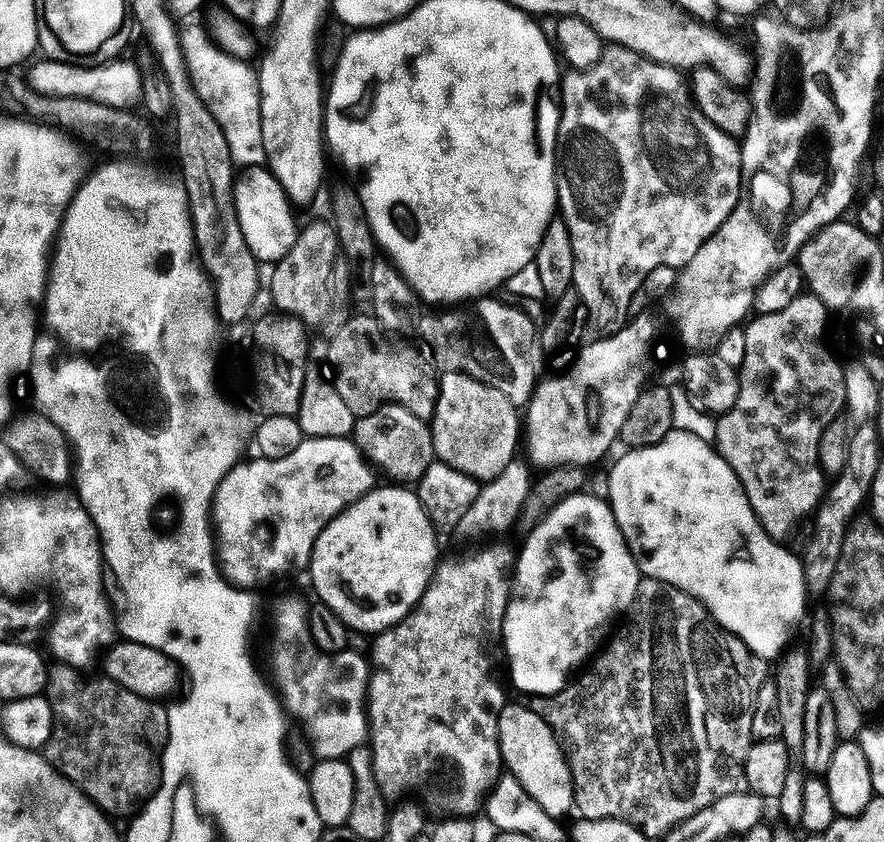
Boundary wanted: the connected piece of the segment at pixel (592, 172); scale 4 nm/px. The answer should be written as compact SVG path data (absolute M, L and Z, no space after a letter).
M623 46L605 47L594 66L565 71L558 85L558 103L560 125L556 131L556 203L559 219L563 220L566 230L570 230L570 246L574 246L572 288L575 295L580 297L583 311L592 315L593 322L613 333L629 323L628 311L634 308L636 291L640 289L640 283L644 281L646 274L650 274L650 270L658 266L670 266L677 270L683 268L736 209L742 191L740 144L718 130L718 126L714 126L714 122L710 122L710 118L702 114L693 99L689 81L681 69L659 64Z

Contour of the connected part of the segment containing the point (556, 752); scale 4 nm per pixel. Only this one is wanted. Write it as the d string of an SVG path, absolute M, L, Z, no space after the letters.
M505 703L498 718L498 742L503 767L519 782L522 790L526 790L526 794L534 798L534 802L538 802L542 810L546 810L546 814L563 817L563 812L568 807L571 809L574 804L572 775L564 752L548 723L538 714L534 714L527 703Z

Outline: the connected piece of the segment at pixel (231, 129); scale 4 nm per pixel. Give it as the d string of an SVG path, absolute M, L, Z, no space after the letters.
M203 25L190 26L181 31L180 49L191 84L222 128L233 163L240 166L263 165L266 158L262 144L259 77L255 69L249 63L237 60L217 48Z

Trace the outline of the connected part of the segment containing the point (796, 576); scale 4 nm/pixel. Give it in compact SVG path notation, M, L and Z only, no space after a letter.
M673 430L666 434L666 438L662 438L660 444L646 446L645 448L630 448L623 454L625 456L618 457L612 464L612 473L608 476L606 499L612 506L614 518L626 538L626 546L638 566L641 577L673 584L678 590L690 594L699 604L703 604L707 608L708 613L726 631L733 632L755 656L761 656L766 662L775 661L780 654L778 652L782 648L787 632L804 616L806 589L804 586L804 566L801 557L797 553L795 556L790 549L783 548L785 545L781 541L776 540L770 534L766 534L766 530L758 522L758 518L754 514L754 510L738 482L734 470L730 470L728 463L720 457L720 453L716 451L709 441L702 438L694 438L694 434Z

